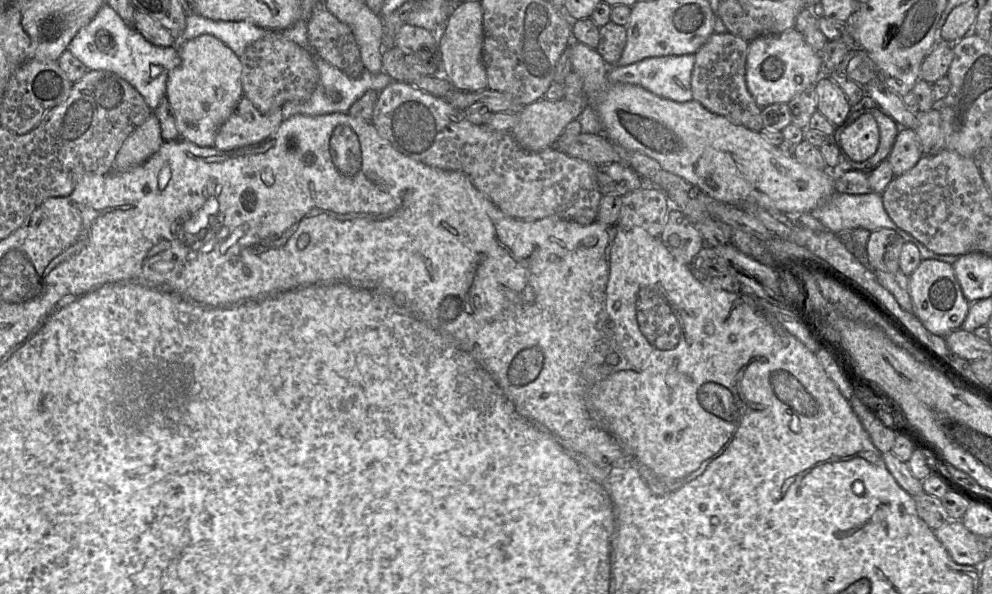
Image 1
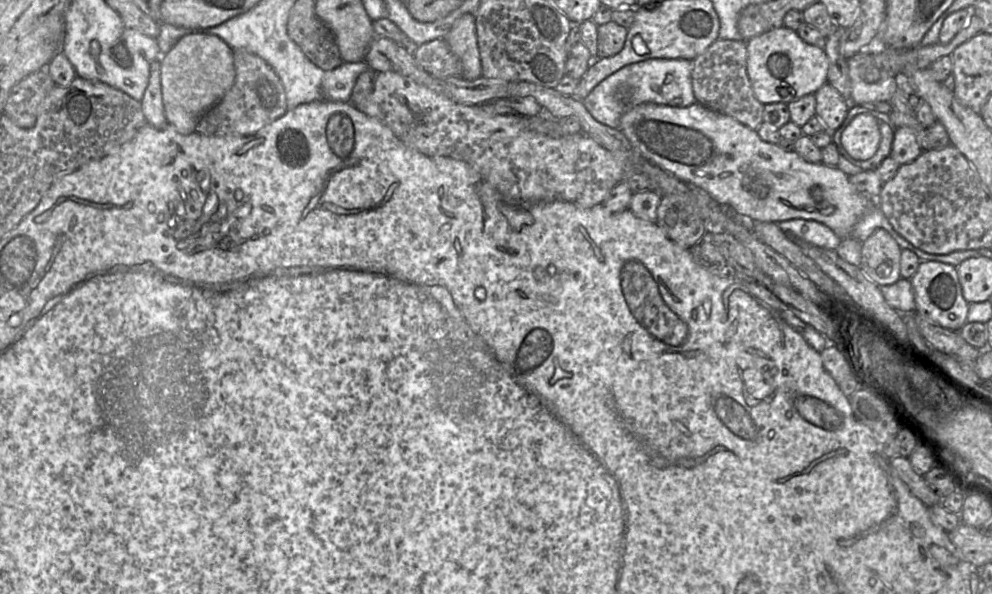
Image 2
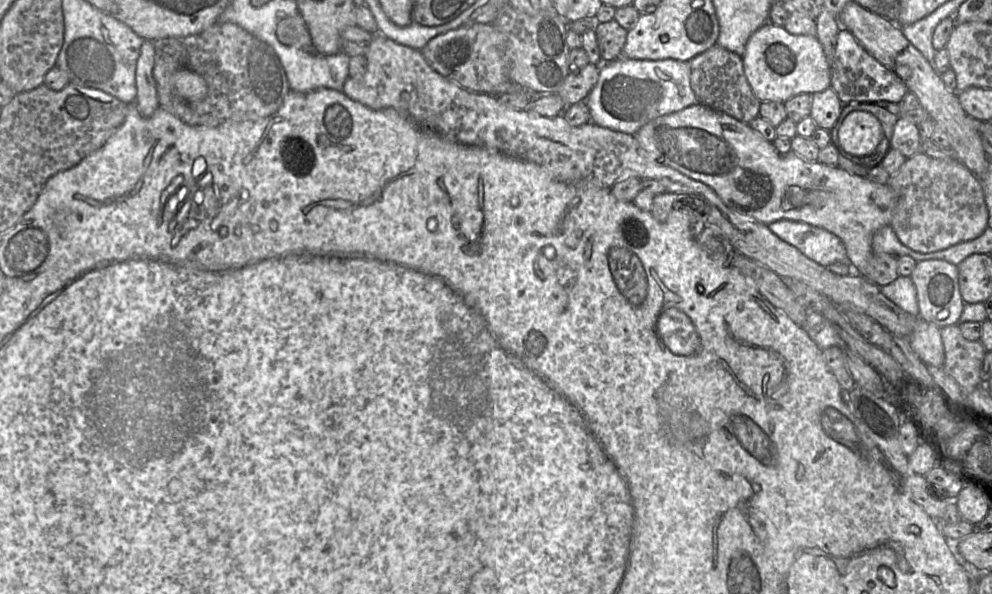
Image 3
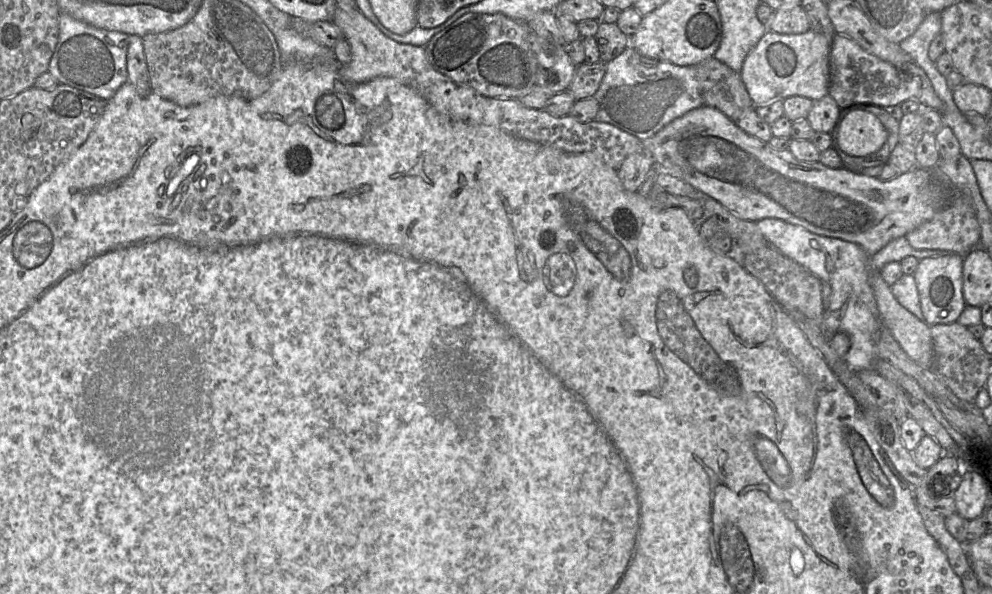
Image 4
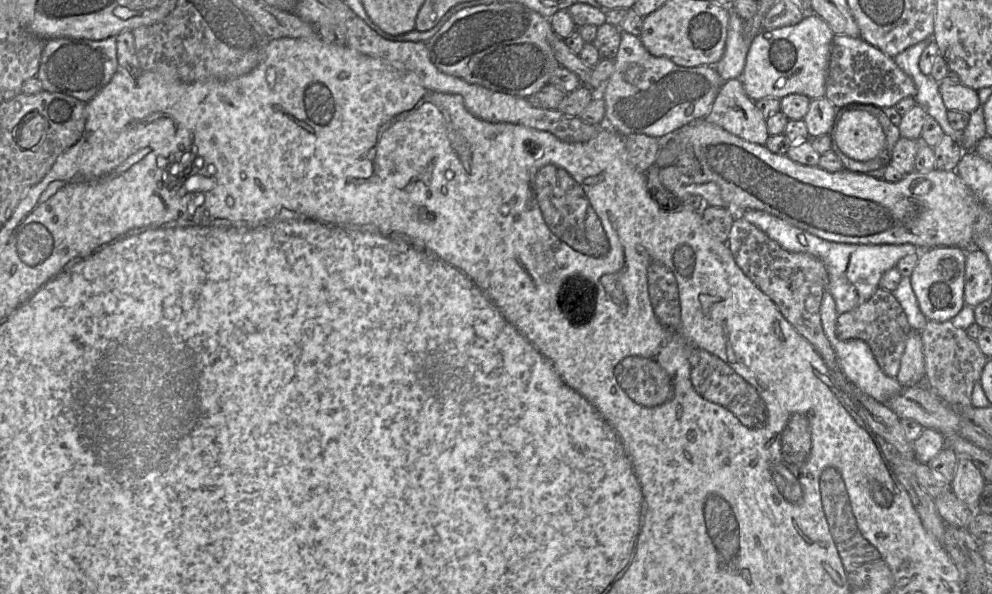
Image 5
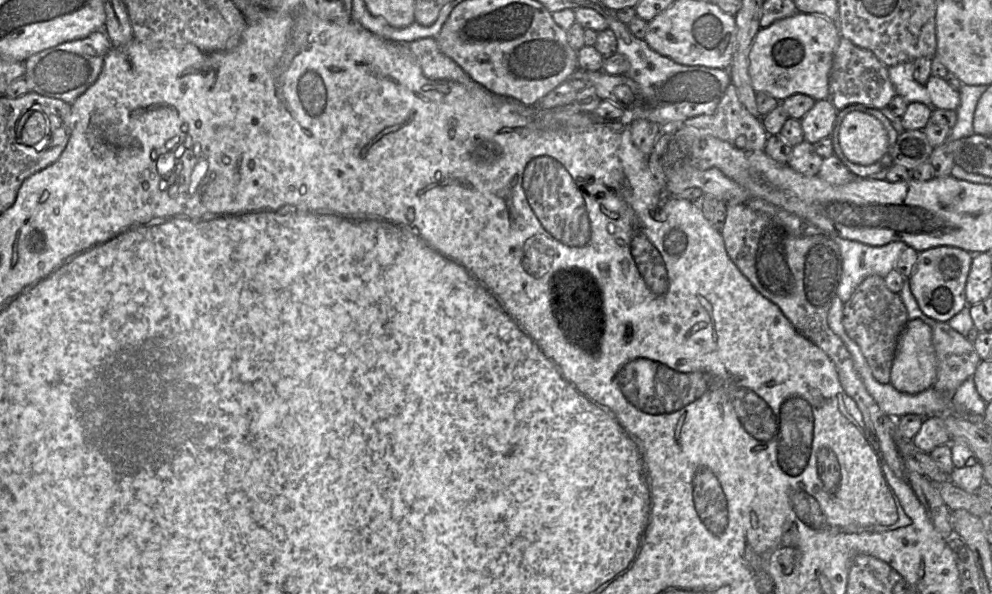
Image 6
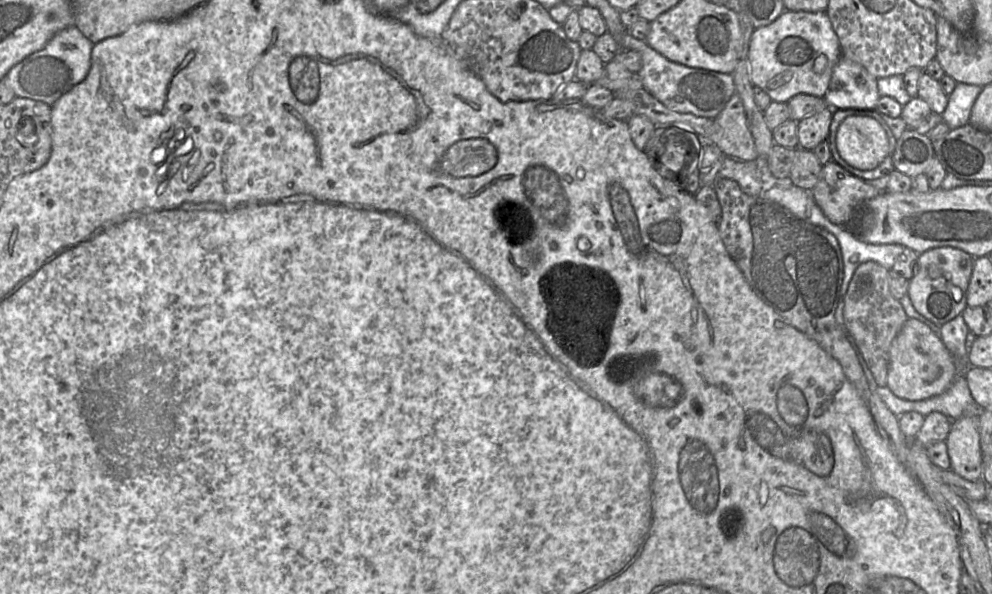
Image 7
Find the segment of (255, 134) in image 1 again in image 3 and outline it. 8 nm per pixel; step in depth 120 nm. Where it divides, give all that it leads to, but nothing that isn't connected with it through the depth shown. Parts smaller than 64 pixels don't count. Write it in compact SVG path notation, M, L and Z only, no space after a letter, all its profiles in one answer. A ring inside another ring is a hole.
M216 22L199 34L162 37L153 45L159 107L188 125L216 127L226 121L265 118L280 108L291 91L274 48L235 23ZM180 69L189 69L204 78L208 90L203 100L190 102L176 92L173 76Z

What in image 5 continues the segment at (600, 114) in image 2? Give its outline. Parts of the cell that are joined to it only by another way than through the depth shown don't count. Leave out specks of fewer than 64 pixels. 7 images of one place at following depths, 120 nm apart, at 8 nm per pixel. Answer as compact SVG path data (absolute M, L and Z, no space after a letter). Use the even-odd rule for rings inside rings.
M621 31L621 42L614 58L614 72L598 92L605 102L605 124L624 136L645 134L661 138L681 127L703 119L710 111L724 81L713 66L683 67L667 57L655 57L642 44L639 37Z

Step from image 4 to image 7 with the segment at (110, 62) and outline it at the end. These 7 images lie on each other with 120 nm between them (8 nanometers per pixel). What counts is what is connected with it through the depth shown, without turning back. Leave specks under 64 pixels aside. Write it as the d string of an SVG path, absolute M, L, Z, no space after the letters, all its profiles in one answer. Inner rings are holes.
M69 26L55 34L43 49L12 67L2 81L17 97L41 101L51 106L86 78L91 68L93 46L94 43L76 26Z

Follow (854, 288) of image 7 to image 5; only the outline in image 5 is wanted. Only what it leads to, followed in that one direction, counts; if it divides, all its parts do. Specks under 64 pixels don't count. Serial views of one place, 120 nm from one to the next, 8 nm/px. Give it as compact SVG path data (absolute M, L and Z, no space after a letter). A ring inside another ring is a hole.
M881 286L866 302L838 315L837 318L838 338L843 341L851 339L865 341L882 371L890 377L896 377L899 372L906 340L911 332L912 329L902 306L892 292Z

